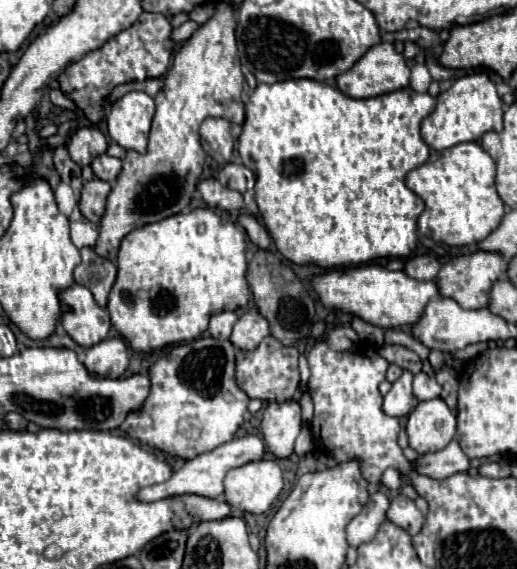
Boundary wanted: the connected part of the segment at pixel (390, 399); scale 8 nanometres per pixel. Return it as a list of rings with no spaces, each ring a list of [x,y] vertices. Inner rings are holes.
[[[404,370],[404,374],[392,384],[392,390],[384,396],[384,412],[388,416],[408,416],[412,408],[416,406],[414,394],[412,394],[412,378],[414,374]]]

